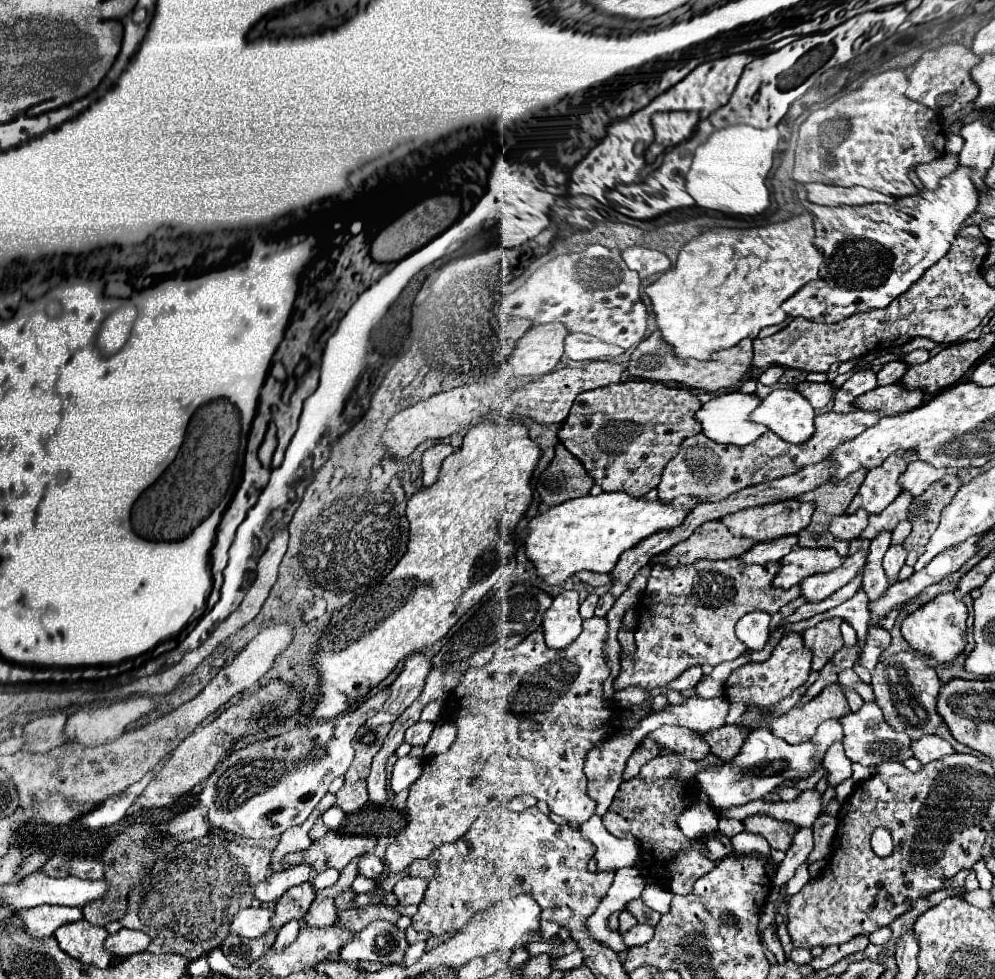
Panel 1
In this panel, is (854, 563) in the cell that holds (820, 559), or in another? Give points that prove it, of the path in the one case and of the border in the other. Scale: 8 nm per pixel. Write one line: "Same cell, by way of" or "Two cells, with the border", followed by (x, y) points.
Two cells, with the border (800, 584), (804, 579), (807, 579), (812, 575), (827, 573), (828, 571), (833, 571), (834, 569), (840, 568), (844, 564), (845, 558)

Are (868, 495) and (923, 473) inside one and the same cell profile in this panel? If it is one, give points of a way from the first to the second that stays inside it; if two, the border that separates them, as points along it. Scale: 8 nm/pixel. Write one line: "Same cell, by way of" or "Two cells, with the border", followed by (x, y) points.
Two cells, with the border (902, 491), (900, 477), (904, 474), (904, 471), (906, 471), (908, 465), (914, 460), (914, 458)

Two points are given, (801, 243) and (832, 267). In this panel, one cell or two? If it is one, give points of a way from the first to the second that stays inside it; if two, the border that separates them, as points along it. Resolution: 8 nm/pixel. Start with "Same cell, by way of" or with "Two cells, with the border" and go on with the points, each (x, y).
Two cells, with the border (786, 301), (794, 293), (804, 288), (804, 285), (816, 280), (819, 275), (822, 256), (813, 244), (815, 231), (813, 216), (809, 212)

